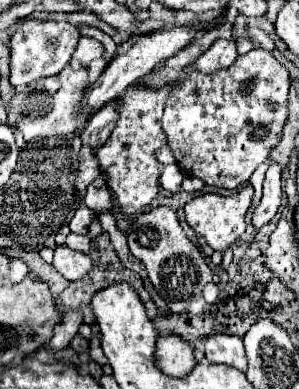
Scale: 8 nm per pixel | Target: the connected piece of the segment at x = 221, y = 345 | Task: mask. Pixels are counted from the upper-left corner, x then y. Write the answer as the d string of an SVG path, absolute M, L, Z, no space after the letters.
M213 335L205 339L205 357L209 363L225 363L241 373L247 371L247 359L245 359L245 347L241 337L231 335Z

